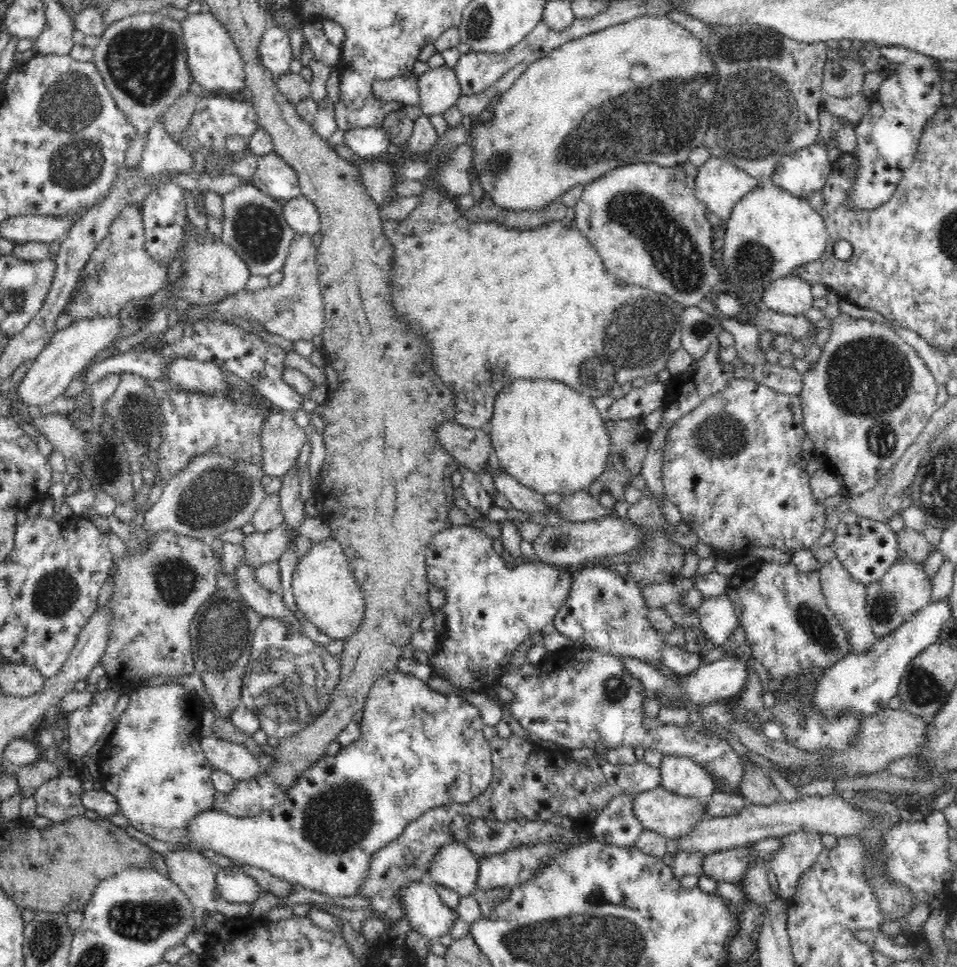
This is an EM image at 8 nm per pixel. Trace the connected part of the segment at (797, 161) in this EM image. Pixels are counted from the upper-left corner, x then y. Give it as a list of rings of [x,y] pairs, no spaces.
[[[818,142],[783,156],[776,164],[772,182],[792,195],[808,199],[808,196],[815,190],[822,190],[831,172],[832,162],[828,157],[827,146]]]

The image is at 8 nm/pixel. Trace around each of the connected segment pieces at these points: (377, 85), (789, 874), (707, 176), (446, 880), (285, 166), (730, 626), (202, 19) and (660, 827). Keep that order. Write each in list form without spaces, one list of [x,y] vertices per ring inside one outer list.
[[[412,71],[402,76],[396,76],[388,82],[374,82],[372,96],[384,102],[400,102],[404,105],[419,104],[418,82],[420,78]]]
[[[799,831],[781,838],[782,846],[768,864],[777,876],[782,901],[788,902],[794,896],[800,875],[814,864],[825,847],[822,836]]]
[[[712,156],[694,179],[697,197],[721,220],[728,220],[736,203],[760,184],[731,162]]]
[[[464,844],[446,845],[432,858],[427,880],[454,890],[461,898],[471,896],[478,882],[479,861]]]
[[[270,152],[270,154],[264,154],[258,158],[254,176],[262,180],[266,193],[274,199],[280,198],[285,202],[298,197],[301,193],[296,171],[276,152]]]
[[[728,593],[705,597],[699,606],[698,616],[707,638],[718,646],[724,644],[739,625],[738,617],[734,612],[734,603],[730,601]]]
[[[203,9],[181,20],[181,29],[188,70],[204,93],[226,93],[228,96],[237,93],[238,97],[247,95],[243,56],[228,29],[210,11],[204,12]]]
[[[663,787],[654,788],[635,796],[633,801],[633,810],[638,817],[638,821],[645,830],[650,830],[664,836],[667,840],[675,841],[688,837],[707,817],[708,801],[700,798],[689,798],[673,794]]]

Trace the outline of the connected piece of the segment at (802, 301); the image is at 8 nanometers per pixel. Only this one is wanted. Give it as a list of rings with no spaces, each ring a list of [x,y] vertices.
[[[792,275],[770,283],[763,293],[764,307],[791,316],[803,315],[812,308],[810,283]]]

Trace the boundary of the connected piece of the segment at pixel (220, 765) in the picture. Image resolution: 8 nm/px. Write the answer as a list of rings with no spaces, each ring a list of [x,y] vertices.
[[[201,711],[200,746],[213,767],[224,770],[235,780],[252,780],[263,770],[244,745],[217,738],[212,731],[216,717],[212,711]]]

